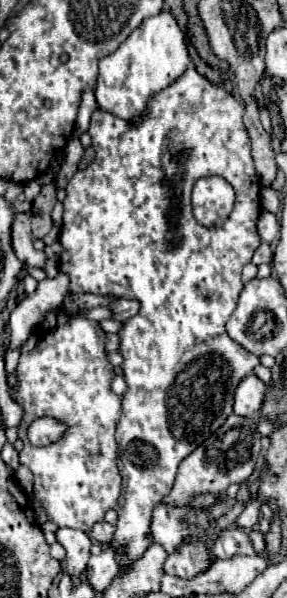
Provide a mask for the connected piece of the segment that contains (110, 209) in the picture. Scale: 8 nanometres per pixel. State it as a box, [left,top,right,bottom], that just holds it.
[59,64,261,572]

